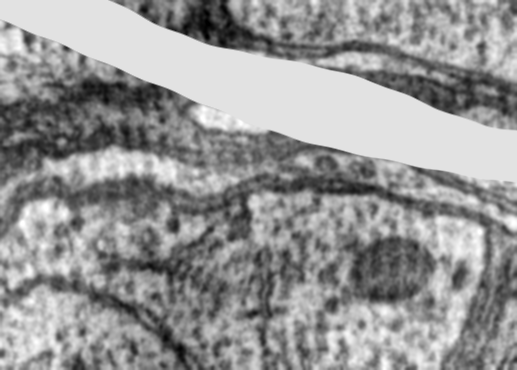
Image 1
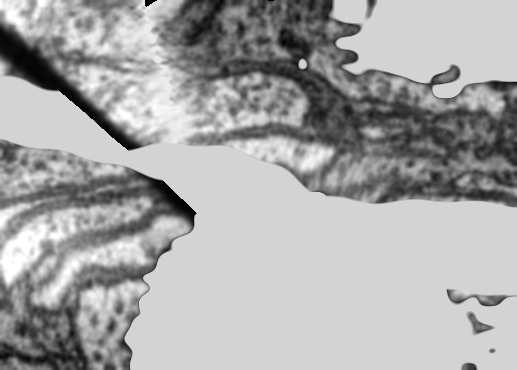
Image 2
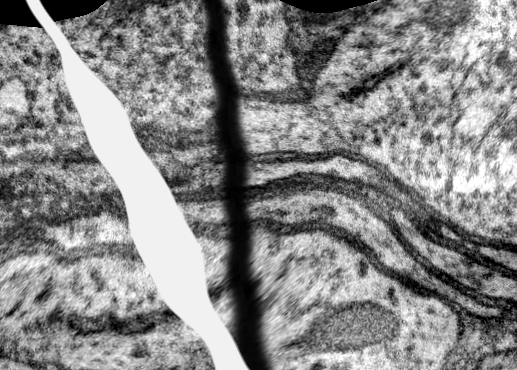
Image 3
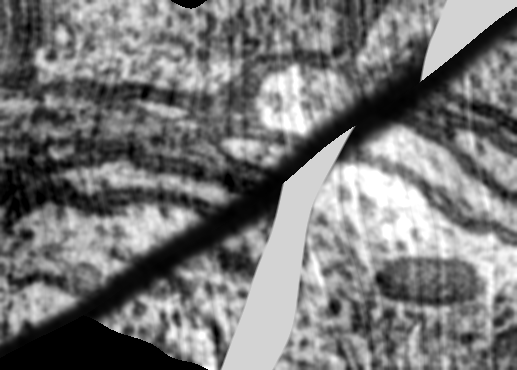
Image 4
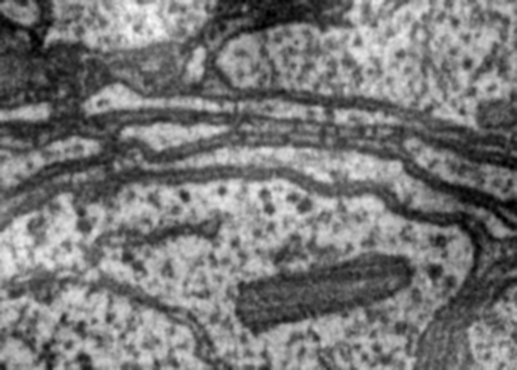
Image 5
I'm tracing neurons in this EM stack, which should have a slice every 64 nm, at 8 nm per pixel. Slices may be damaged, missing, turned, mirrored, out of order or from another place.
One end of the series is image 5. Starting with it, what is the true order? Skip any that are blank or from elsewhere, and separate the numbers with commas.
5, 2, 4, 3, 1

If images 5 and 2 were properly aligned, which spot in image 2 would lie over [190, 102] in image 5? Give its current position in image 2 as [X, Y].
[342, 150]

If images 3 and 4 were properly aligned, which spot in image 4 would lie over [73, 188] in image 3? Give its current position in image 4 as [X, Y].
[83, 132]

